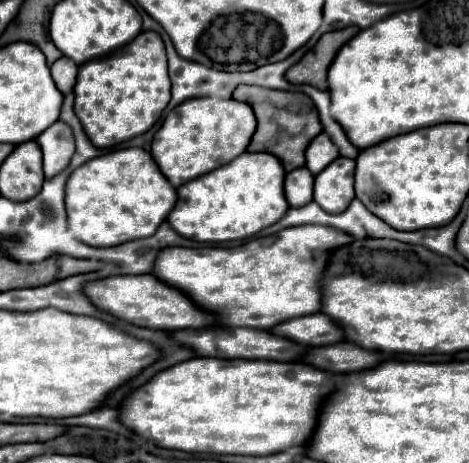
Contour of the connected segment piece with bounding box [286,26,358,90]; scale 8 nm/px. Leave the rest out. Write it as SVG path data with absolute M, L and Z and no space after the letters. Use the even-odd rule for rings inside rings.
M356 26L334 30L324 34L316 46L304 54L304 58L286 72L290 84L310 84L318 90L326 90L326 72L336 52L358 32Z

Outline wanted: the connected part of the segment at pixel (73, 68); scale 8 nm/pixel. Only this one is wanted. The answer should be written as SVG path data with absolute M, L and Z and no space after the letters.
M62 56L60 60L56 60L52 64L52 78L54 78L54 82L62 94L72 92L74 82L76 82L76 74L78 74L78 66L66 56Z

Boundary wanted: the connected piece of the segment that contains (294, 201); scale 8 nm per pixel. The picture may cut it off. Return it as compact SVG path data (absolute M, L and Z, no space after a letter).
M306 168L292 170L286 174L284 180L284 196L292 208L306 206L306 202L312 202L312 186L314 186L314 176Z

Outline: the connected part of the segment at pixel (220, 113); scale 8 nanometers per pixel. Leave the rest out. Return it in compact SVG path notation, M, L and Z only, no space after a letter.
M192 98L176 106L164 118L164 124L154 134L152 156L168 182L178 188L242 154L256 130L256 118L250 106L236 100Z

